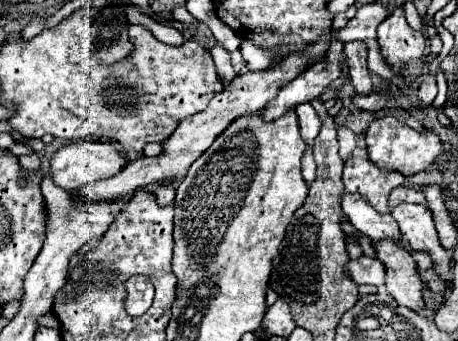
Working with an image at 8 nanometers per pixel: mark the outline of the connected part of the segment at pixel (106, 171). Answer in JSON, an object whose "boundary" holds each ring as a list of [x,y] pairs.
{"boundary":[[[83,140],[83,142],[61,146],[49,160],[49,174],[57,186],[71,192],[71,190],[83,188],[85,184],[93,184],[97,180],[117,174],[125,164],[127,164],[127,158],[111,144],[105,144],[99,140]]]}

